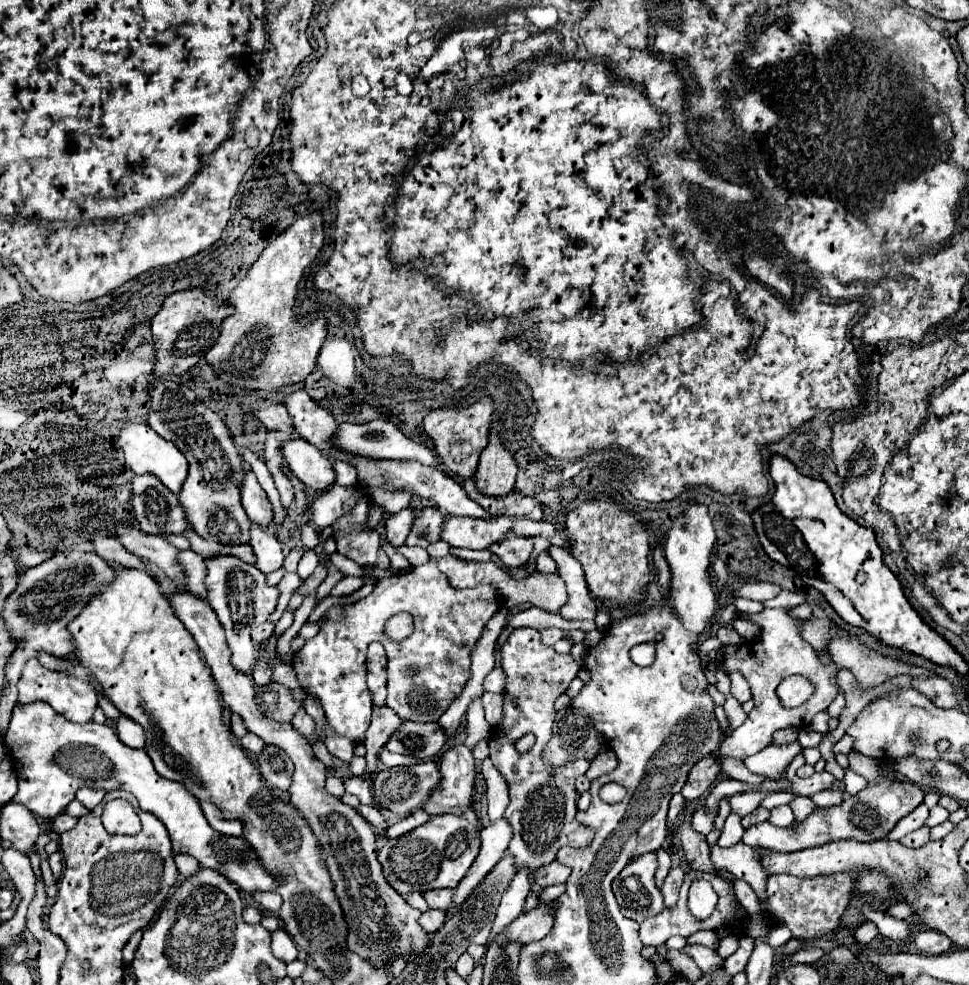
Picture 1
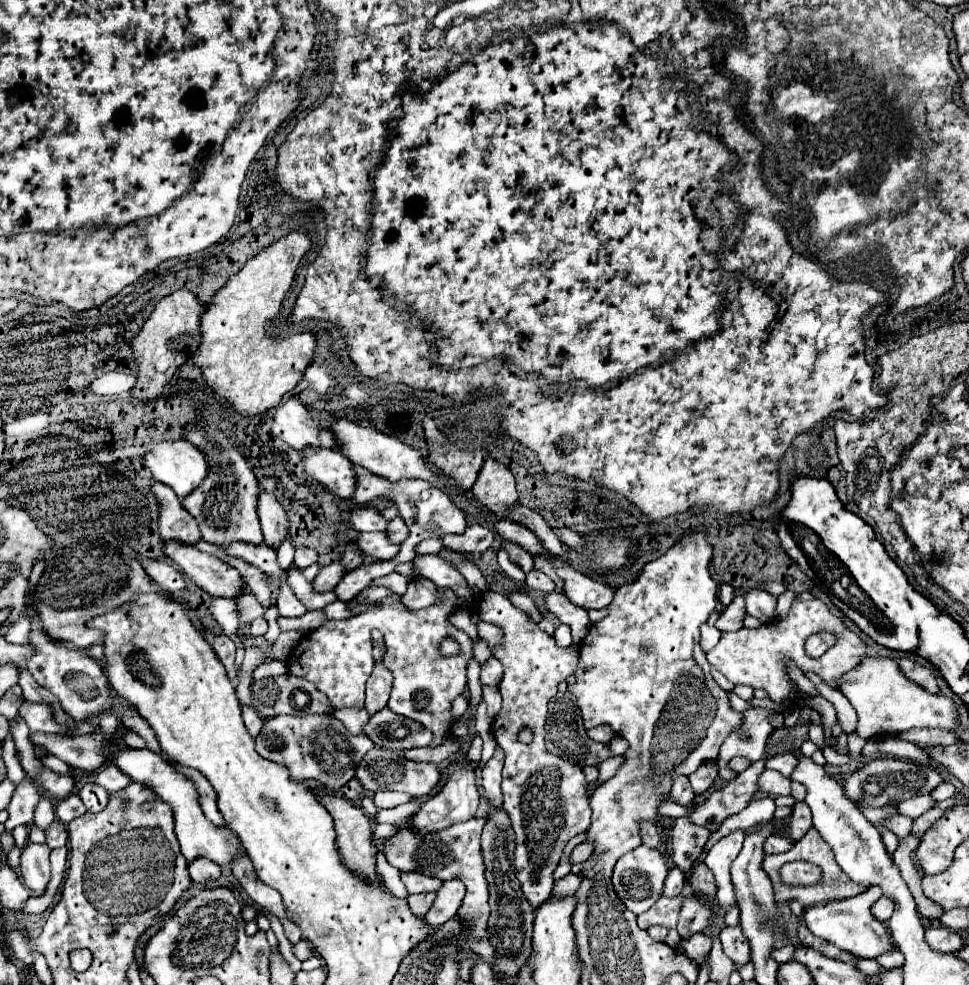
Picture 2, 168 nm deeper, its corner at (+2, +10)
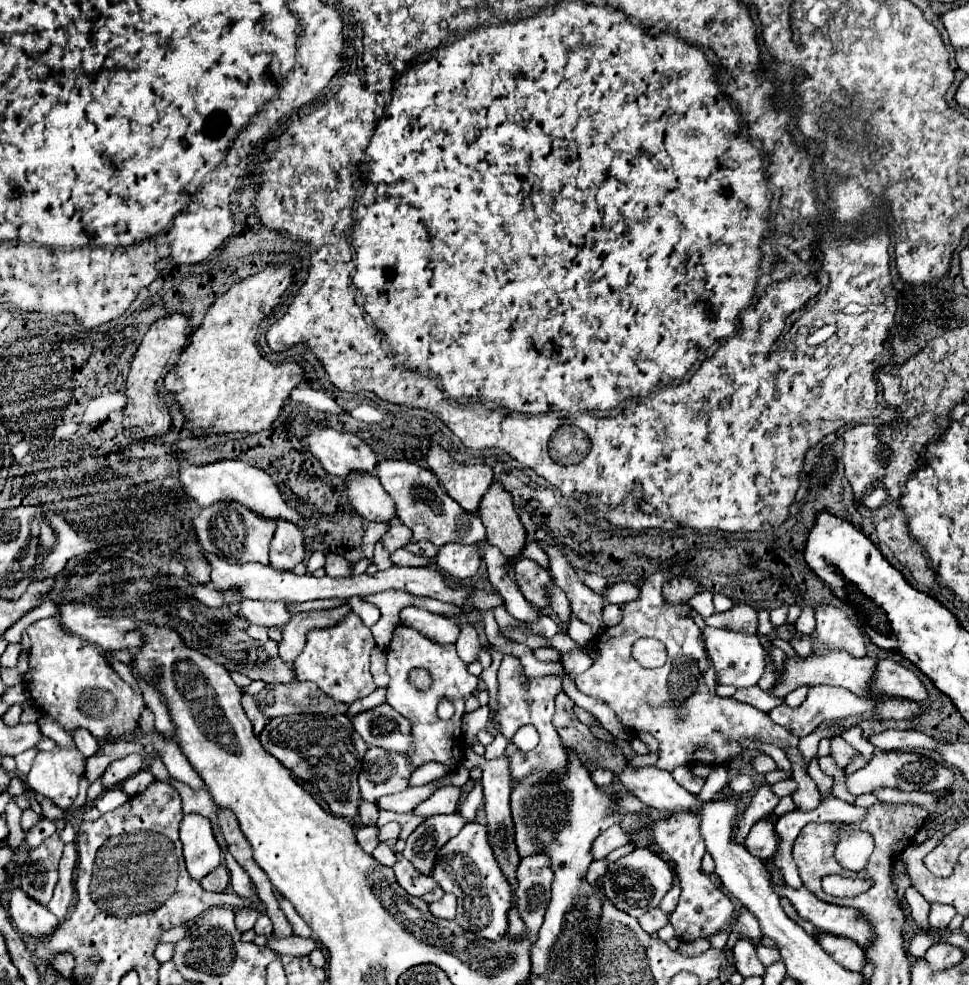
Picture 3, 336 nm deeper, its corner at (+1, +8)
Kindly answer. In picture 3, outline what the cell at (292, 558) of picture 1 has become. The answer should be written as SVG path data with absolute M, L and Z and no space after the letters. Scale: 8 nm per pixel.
M326 555L326 575L330 577L346 577L346 575L352 575L352 563L346 561L344 557L340 555Z

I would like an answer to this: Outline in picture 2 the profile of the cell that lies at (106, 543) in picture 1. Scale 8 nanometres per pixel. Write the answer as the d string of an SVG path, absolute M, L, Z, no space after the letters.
M137 555L137 559L141 561L145 573L167 593L175 595L181 589L185 589L185 579L179 571L175 571L169 563L165 561L157 561L157 559L147 559L143 555Z

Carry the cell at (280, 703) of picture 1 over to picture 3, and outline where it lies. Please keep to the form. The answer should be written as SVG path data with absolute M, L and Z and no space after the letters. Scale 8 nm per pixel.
M310 681L266 685L256 695L256 701L268 719L296 713L346 713L350 707L348 703L330 699L316 683Z

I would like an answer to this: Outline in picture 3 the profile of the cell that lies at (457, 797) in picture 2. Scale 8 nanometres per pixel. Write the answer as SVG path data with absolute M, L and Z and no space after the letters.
M460 813L452 815L434 815L428 817L406 841L406 849L402 855L422 873L430 875L434 871L434 859L442 845L446 845L454 835L458 835L460 827L466 825L466 821L460 817Z

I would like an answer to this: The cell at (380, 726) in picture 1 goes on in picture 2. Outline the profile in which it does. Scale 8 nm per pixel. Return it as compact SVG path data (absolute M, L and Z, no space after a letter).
M383 663L375 665L371 677L367 679L365 709L369 711L369 715L373 715L373 713L377 713L377 711L381 711L381 709L387 707L391 683L393 683L393 675L389 673L389 669Z

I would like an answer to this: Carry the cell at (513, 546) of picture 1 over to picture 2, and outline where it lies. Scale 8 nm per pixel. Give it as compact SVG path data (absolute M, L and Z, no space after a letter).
M503 541L503 543L501 543L501 549L507 551L509 559L511 559L513 563L521 565L521 569L523 569L525 573L529 573L529 571L533 569L533 555L531 555L529 551L521 549L521 545L513 545L511 541Z

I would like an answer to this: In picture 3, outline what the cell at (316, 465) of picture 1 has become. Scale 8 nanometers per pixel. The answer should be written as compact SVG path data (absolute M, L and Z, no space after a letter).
M350 475L350 479L346 479L346 493L352 501L352 507L364 519L378 523L390 523L396 519L394 501L386 497L386 491L382 491L376 475Z

